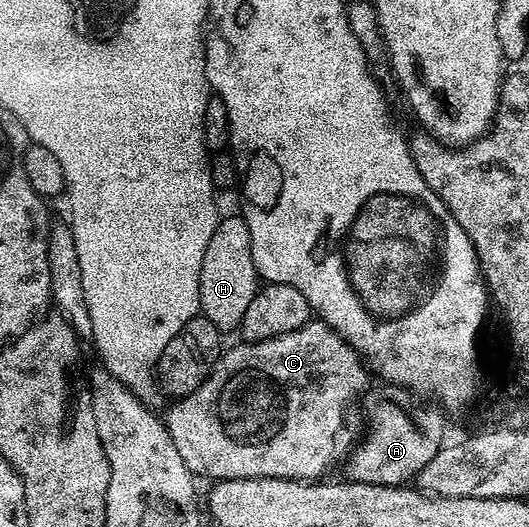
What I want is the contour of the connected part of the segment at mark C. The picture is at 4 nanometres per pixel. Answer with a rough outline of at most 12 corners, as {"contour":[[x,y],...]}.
{"contour":[[323,320],[227,347],[164,423],[219,480],[317,481],[372,381]]}

